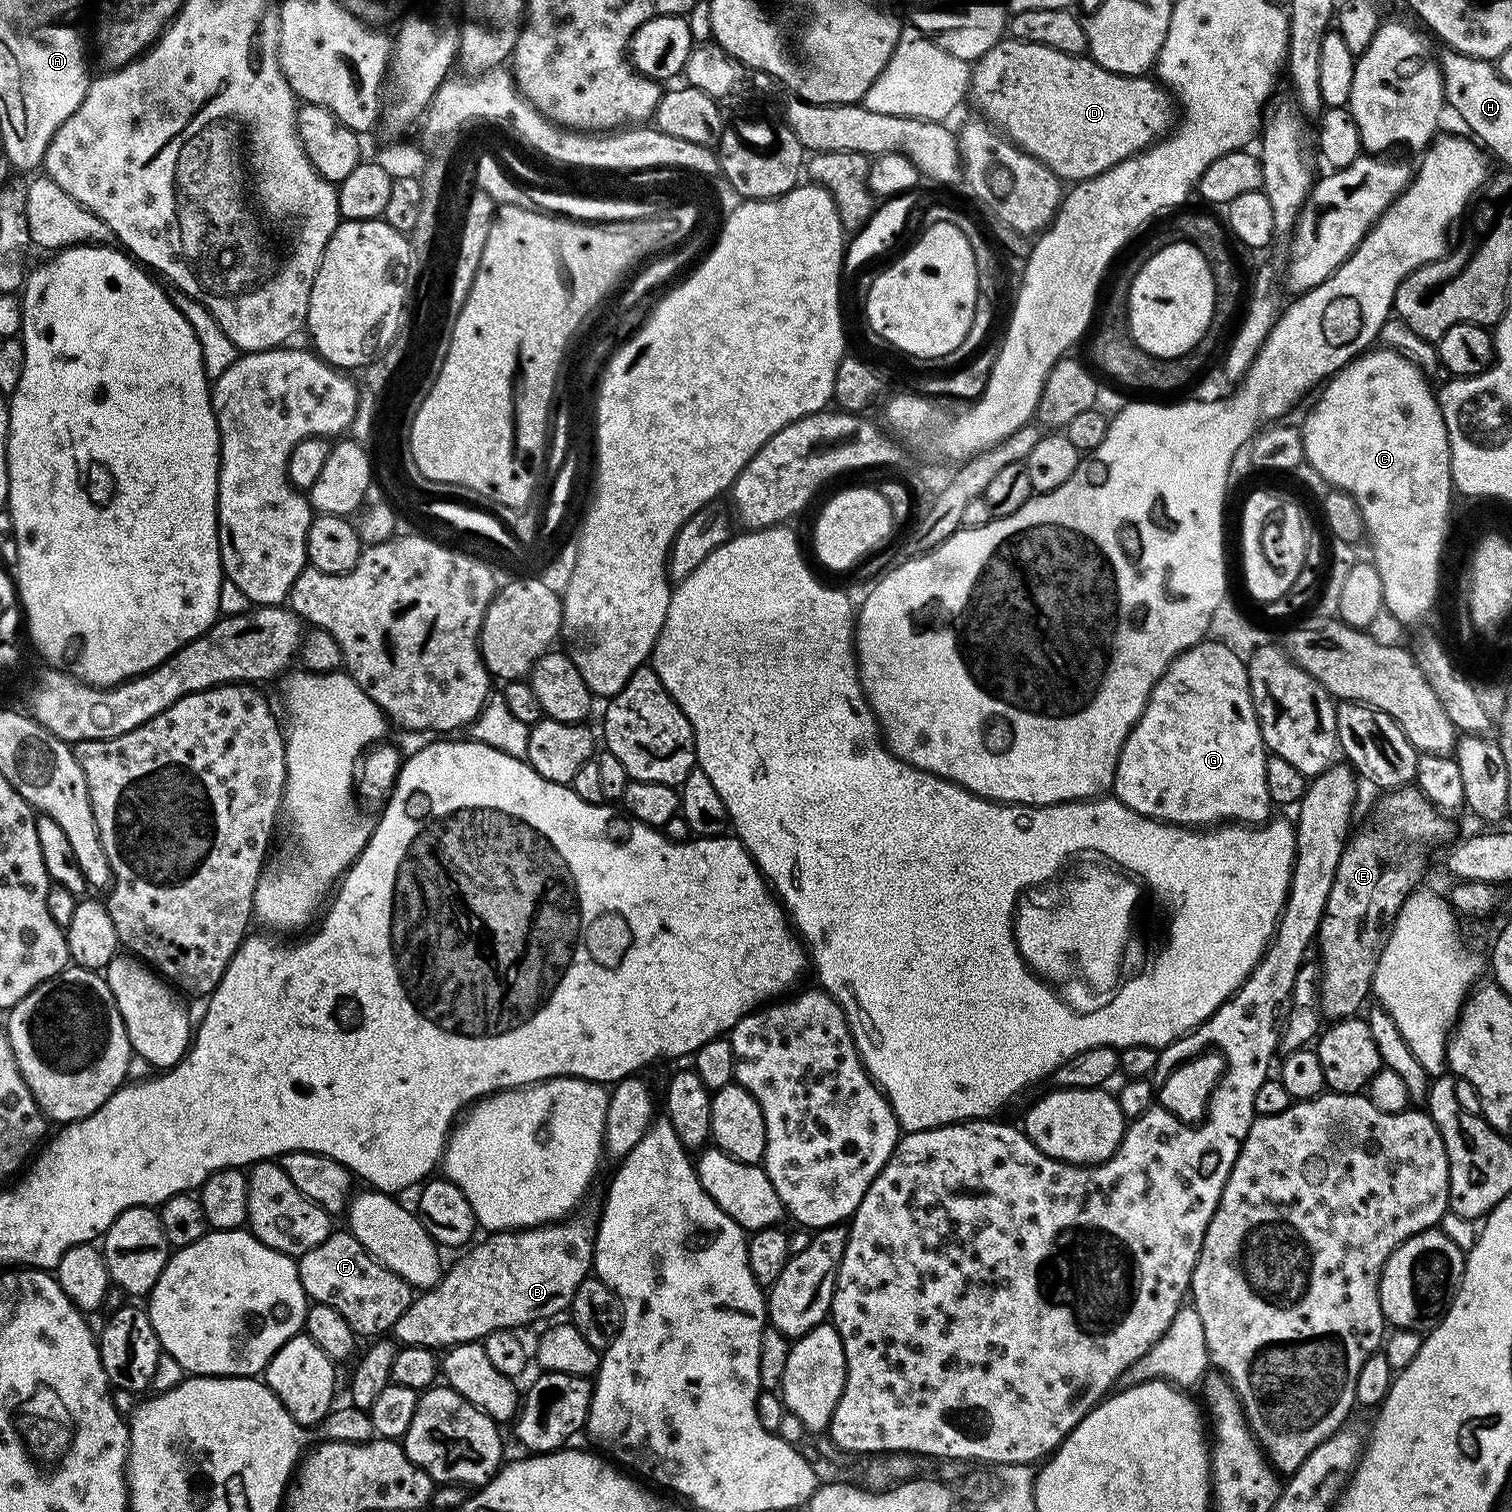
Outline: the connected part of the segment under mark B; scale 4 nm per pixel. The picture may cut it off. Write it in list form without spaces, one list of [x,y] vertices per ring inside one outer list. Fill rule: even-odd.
[[[576,1220],[573,1224],[568,1223],[549,1222],[523,1230],[493,1232],[487,1237],[489,1240],[469,1247],[463,1253],[465,1256],[452,1269],[448,1268],[436,1285],[421,1291],[413,1299],[406,1314],[402,1314],[398,1322],[394,1322],[391,1335],[397,1345],[447,1350],[455,1344],[475,1344],[483,1341],[484,1337],[499,1328],[520,1330],[523,1329],[523,1324],[532,1324],[535,1320],[551,1321],[556,1318],[551,1316],[556,1316],[559,1312],[567,1313],[571,1309],[578,1286],[589,1279],[594,1268],[593,1221]]]

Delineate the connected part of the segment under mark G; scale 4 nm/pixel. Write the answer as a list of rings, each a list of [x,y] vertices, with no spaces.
[[[1208,638],[1180,653],[1166,671],[1160,676],[1160,681],[1152,687],[1148,704],[1138,722],[1130,730],[1126,742],[1120,751],[1116,777],[1111,786],[1115,799],[1121,800],[1126,807],[1134,810],[1139,816],[1148,816],[1151,820],[1160,820],[1164,824],[1181,826],[1216,826],[1221,822],[1239,822],[1245,826],[1259,826],[1269,819],[1268,811],[1274,808],[1270,794],[1266,790],[1266,762],[1268,756],[1264,739],[1260,733],[1260,723],[1256,717],[1256,707],[1252,701],[1252,683],[1248,681],[1248,664],[1245,657],[1230,644],[1217,642]]]

